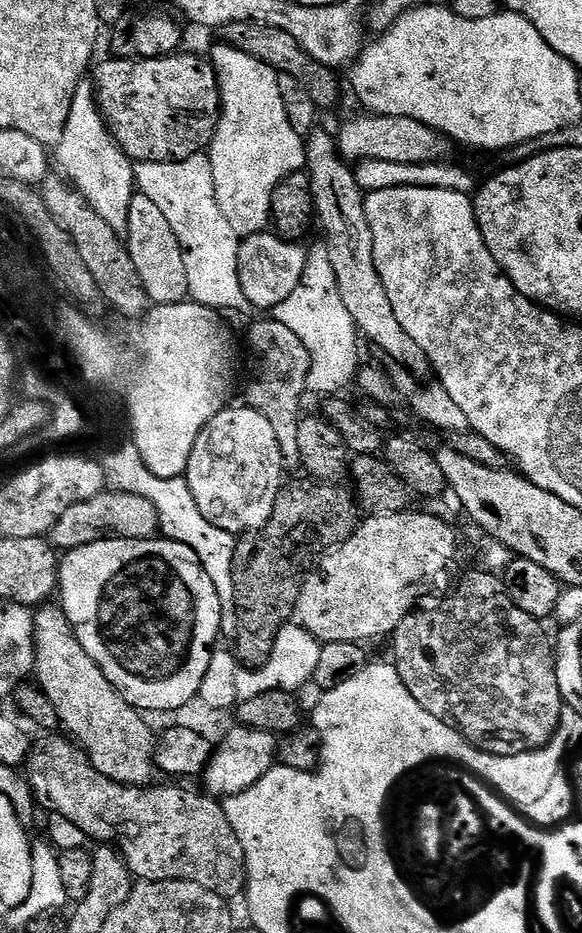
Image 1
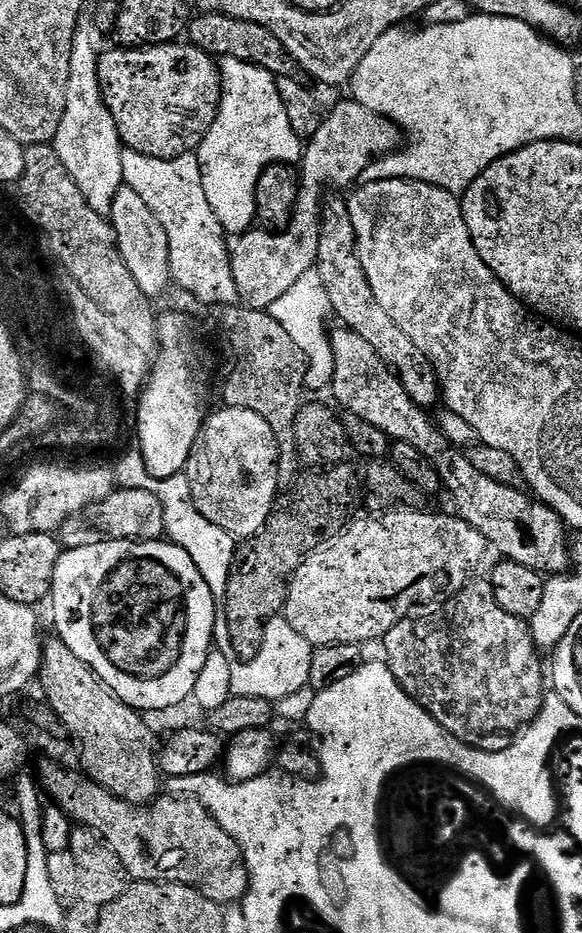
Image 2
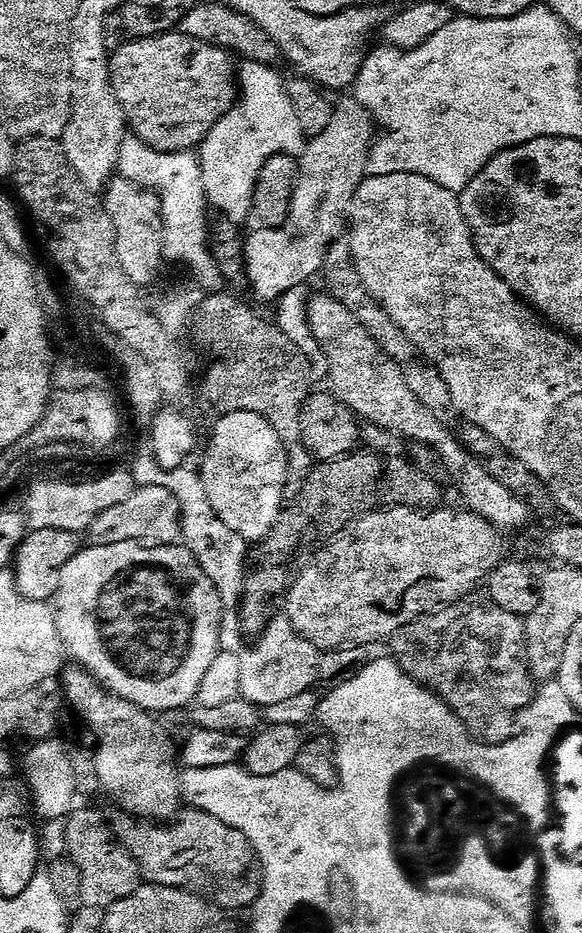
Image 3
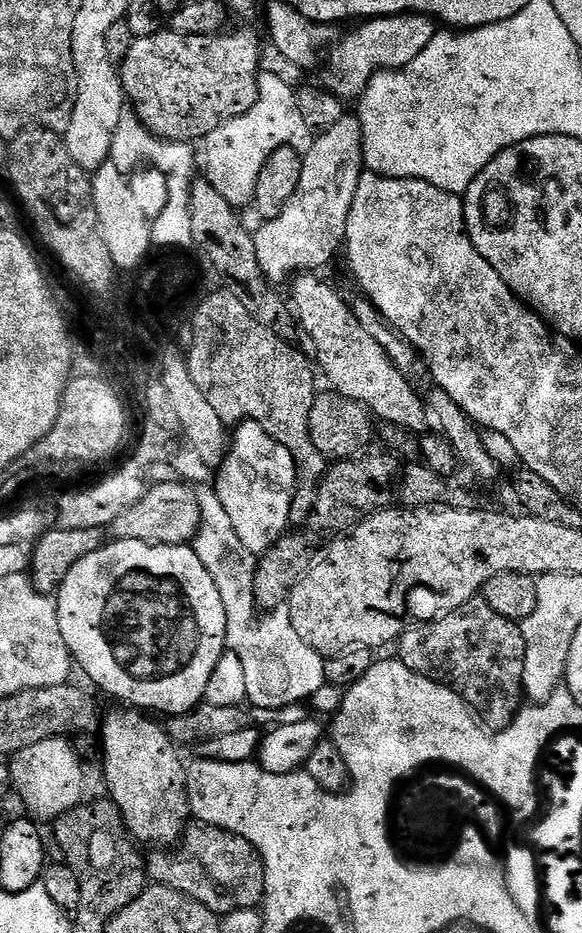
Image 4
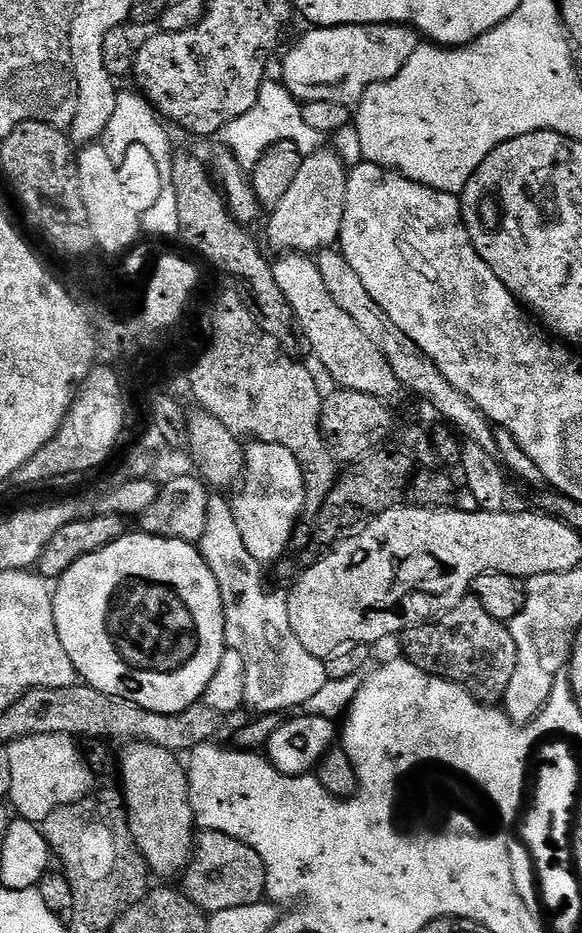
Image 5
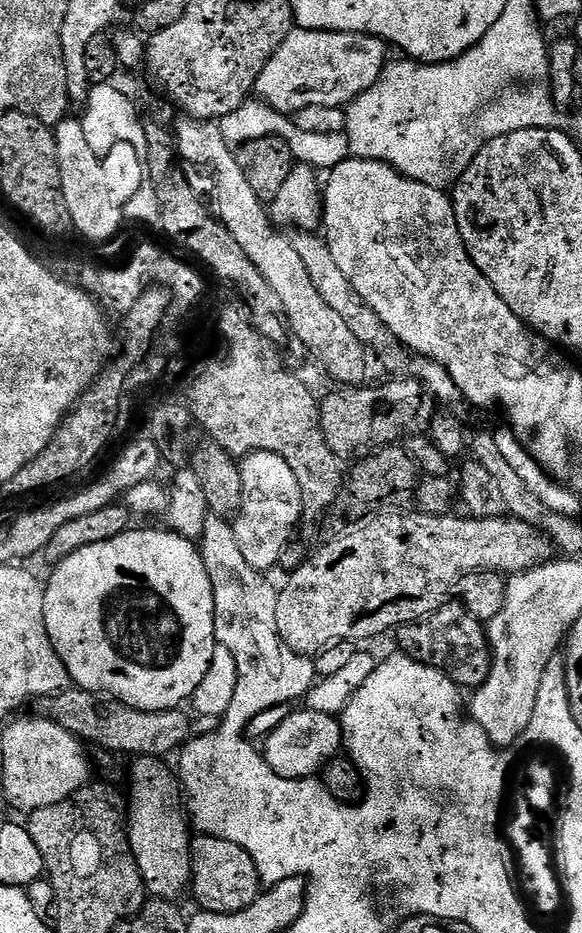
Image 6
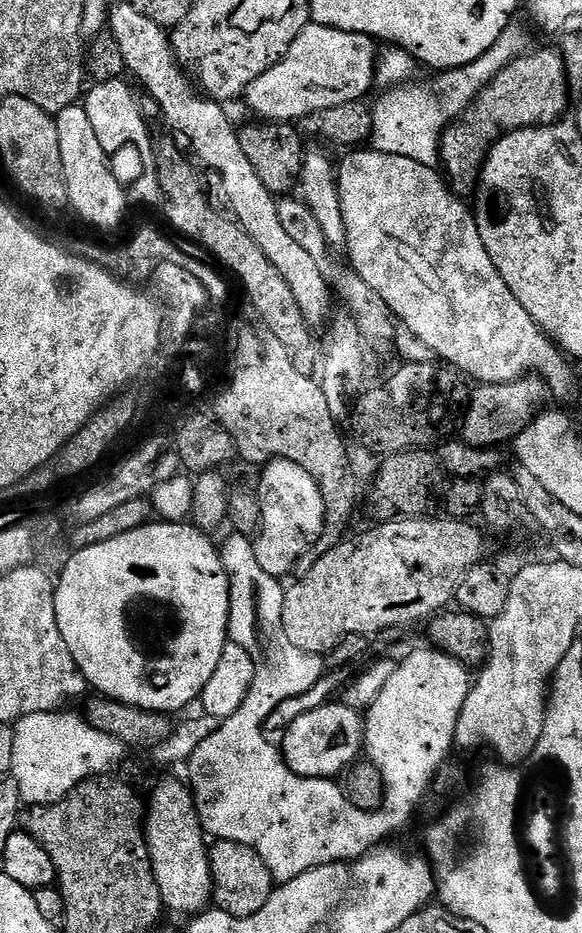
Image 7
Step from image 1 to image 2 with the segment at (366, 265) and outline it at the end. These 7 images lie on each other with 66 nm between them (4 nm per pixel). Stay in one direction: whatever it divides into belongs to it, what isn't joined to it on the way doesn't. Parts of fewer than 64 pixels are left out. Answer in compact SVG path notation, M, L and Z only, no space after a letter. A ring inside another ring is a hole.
M332 194L323 201L319 254L318 269L329 294L335 319L340 319L345 327L357 332L359 336L366 338L366 342L370 342L370 346L374 346L376 353L392 367L392 371L419 408L432 410L436 403L439 405L442 400L440 375L430 358L426 358L426 354L422 354L422 350L414 346L410 334L406 334L406 330L402 330L402 326L398 326L398 322L390 318L386 306L382 306L377 289L373 288L372 280L360 261L354 222L350 218L348 202L343 195Z

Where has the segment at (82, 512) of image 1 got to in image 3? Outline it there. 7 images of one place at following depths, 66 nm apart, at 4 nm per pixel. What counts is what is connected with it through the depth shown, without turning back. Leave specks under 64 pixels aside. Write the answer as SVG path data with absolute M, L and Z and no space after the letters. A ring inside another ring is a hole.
M137 487L121 505L112 506L91 523L86 533L91 547L117 545L121 542L146 543L153 547L171 547L181 539L181 516L178 500L164 487Z

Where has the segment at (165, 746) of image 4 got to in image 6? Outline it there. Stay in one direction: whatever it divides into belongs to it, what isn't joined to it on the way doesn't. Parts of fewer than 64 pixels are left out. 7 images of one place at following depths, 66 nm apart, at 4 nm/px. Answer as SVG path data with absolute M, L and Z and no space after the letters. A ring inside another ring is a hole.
M141 756L130 768L130 809L127 811L126 838L132 843L133 854L137 865L144 876L147 891L153 897L161 900L179 901L183 892L189 891L192 879L192 841L193 829L190 827L190 817L186 807L184 789L180 783L179 775L163 759L155 756Z

